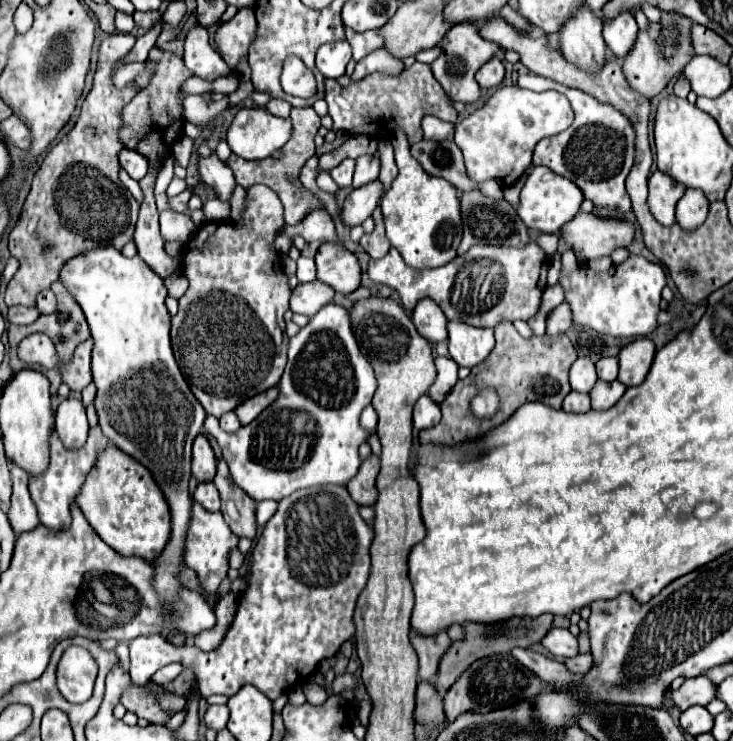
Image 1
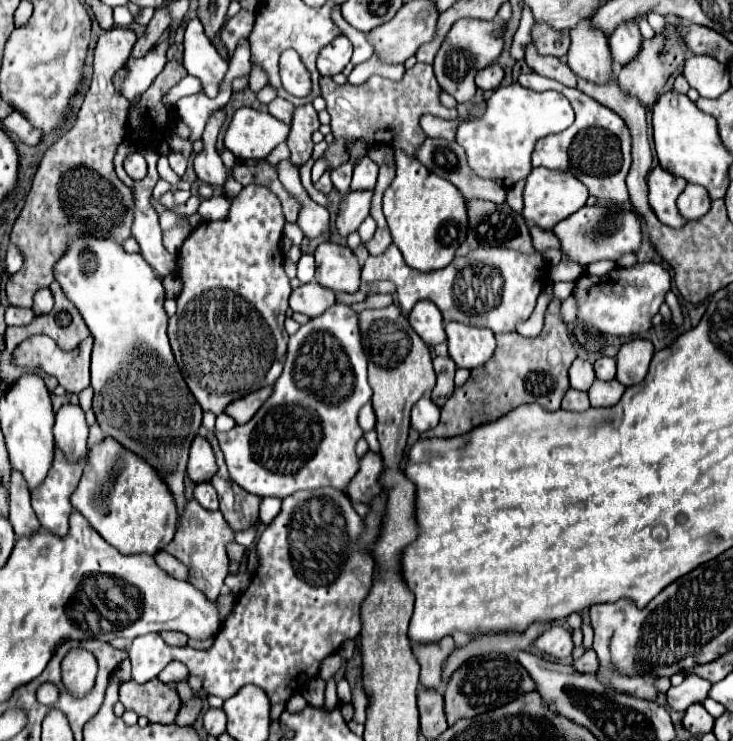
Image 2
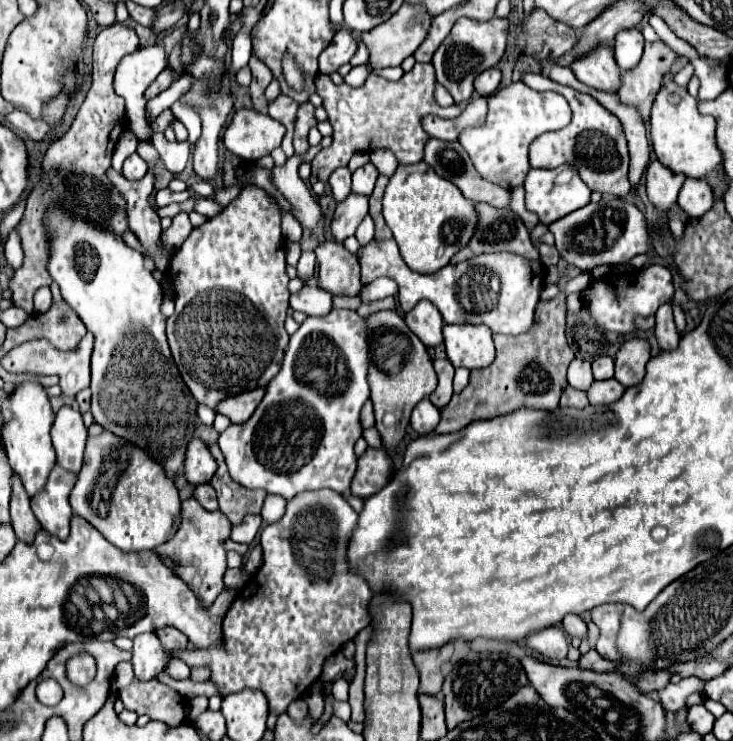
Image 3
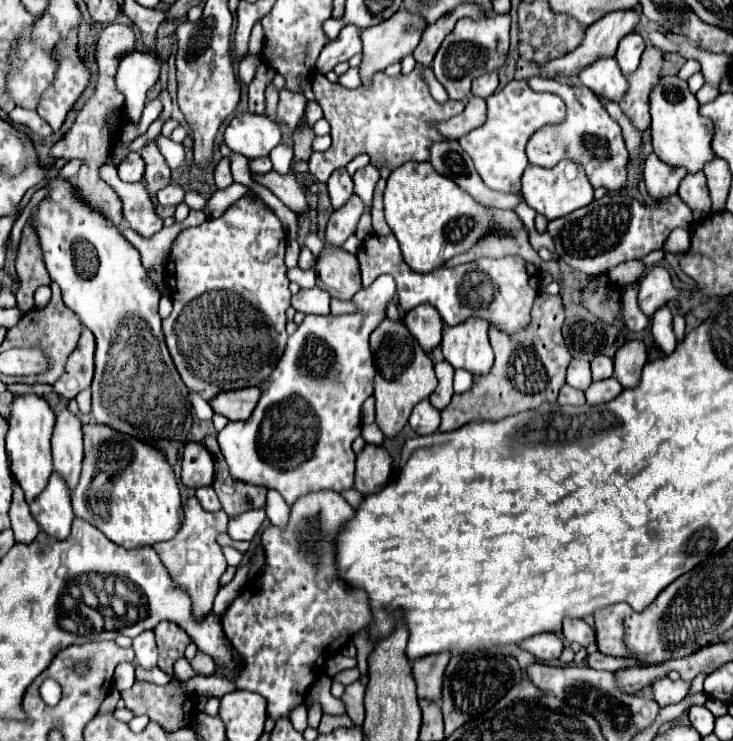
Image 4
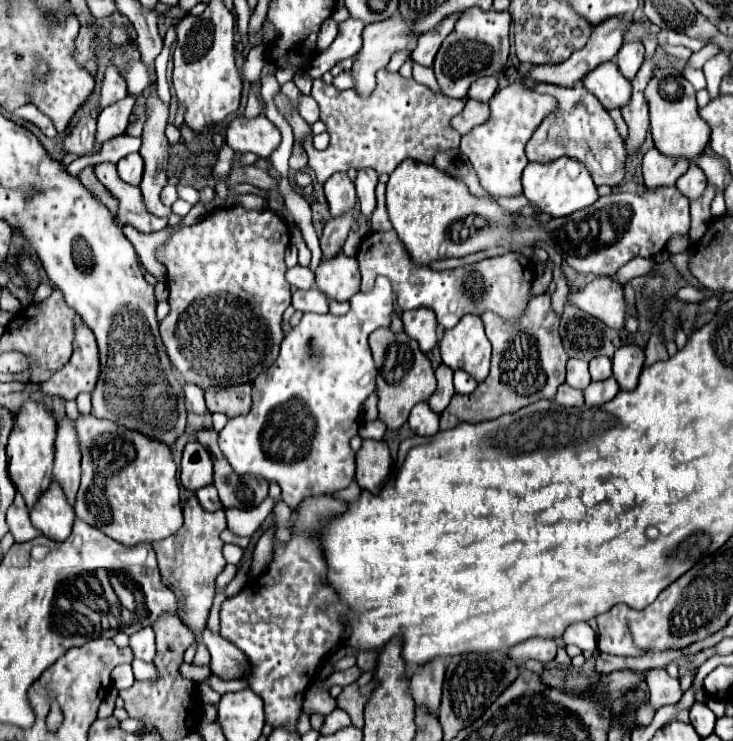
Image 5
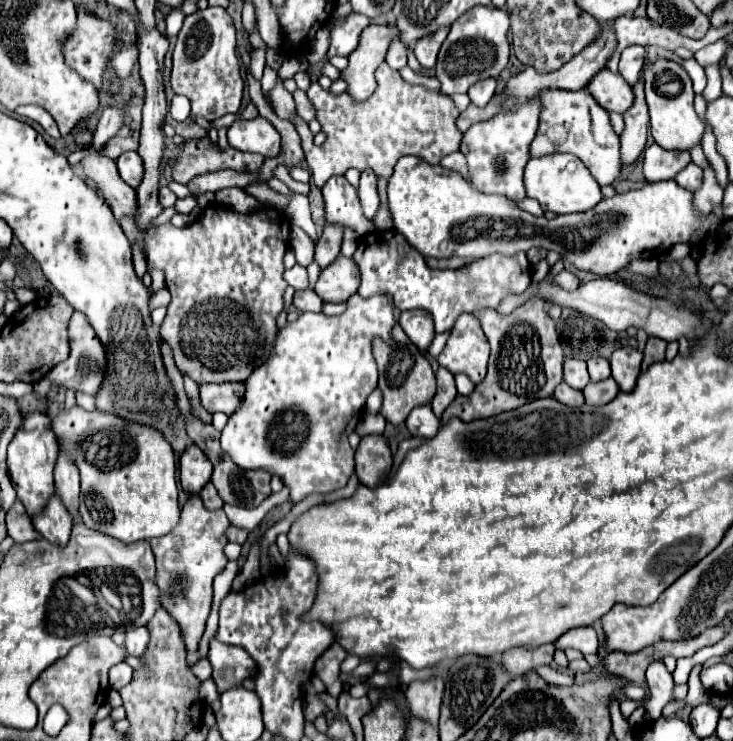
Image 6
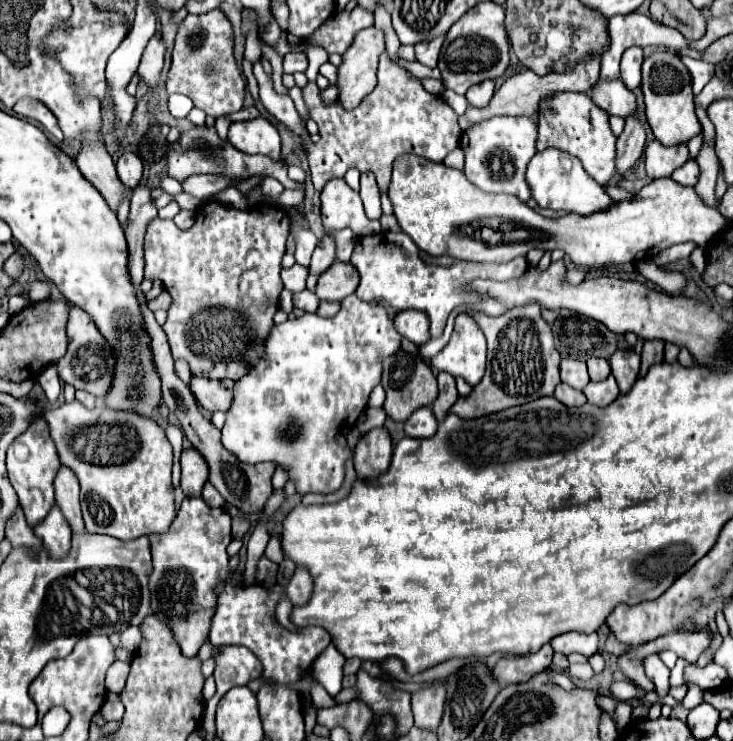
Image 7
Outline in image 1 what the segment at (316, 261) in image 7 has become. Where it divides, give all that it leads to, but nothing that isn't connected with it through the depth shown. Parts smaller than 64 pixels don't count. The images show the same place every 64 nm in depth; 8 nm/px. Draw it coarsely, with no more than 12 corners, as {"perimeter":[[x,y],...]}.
{"perimeter":[[378,180],[352,190],[340,212],[354,228],[372,216],[382,184]]}

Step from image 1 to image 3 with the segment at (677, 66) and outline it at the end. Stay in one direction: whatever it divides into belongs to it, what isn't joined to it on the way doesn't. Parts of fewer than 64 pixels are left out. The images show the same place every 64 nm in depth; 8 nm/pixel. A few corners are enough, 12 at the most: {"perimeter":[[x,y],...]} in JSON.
{"perimeter":[[646,42],[636,68],[622,72],[620,102],[644,124],[676,54]]}

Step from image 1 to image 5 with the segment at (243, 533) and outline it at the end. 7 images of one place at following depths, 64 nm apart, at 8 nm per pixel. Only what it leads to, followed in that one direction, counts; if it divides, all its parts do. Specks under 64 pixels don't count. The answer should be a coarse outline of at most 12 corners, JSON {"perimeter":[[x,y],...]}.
{"perimeter":[[196,430],[212,456],[224,508],[256,508],[268,496],[260,476],[240,476],[218,448],[218,432]]}

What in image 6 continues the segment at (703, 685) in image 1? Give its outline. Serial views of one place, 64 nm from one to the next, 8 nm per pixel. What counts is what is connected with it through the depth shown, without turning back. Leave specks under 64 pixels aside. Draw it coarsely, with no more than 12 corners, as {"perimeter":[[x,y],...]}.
{"perimeter":[[652,660],[646,670],[648,716],[656,720],[672,700],[674,680],[662,660]]}

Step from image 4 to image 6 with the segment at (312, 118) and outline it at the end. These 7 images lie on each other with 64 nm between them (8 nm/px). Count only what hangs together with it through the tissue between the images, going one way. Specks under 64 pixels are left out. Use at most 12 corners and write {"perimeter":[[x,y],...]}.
{"perimeter":[[294,90],[298,116],[306,122],[314,118],[314,106],[306,92]]}

